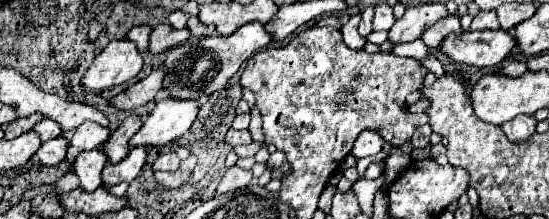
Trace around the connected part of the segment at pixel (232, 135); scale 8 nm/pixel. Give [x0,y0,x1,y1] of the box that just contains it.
[225,128,253,146]

